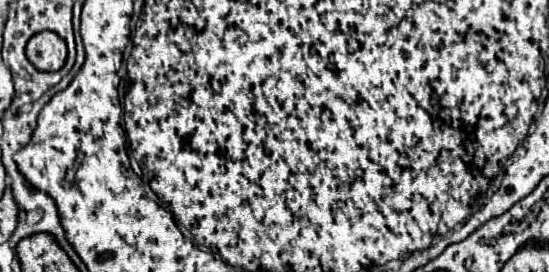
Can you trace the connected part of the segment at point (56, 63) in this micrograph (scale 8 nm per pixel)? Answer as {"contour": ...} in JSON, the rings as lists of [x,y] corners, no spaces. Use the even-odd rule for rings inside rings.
{"contour":[[[41,31],[27,41],[25,55],[39,71],[59,71],[67,57],[67,45],[57,33]]]}

